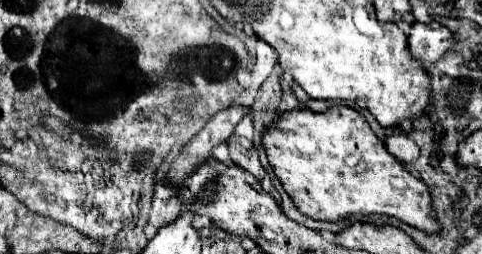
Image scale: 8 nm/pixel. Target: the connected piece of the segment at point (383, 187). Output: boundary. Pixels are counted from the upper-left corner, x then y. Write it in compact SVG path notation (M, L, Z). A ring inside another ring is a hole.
M345 105L327 109L325 113L313 113L309 109L295 109L283 113L265 133L263 145L279 181L283 183L289 197L295 201L301 213L319 221L337 221L349 215L389 215L425 233L441 231L435 217L429 187L413 177L403 163L399 163L385 147L385 143L373 133L365 117Z

